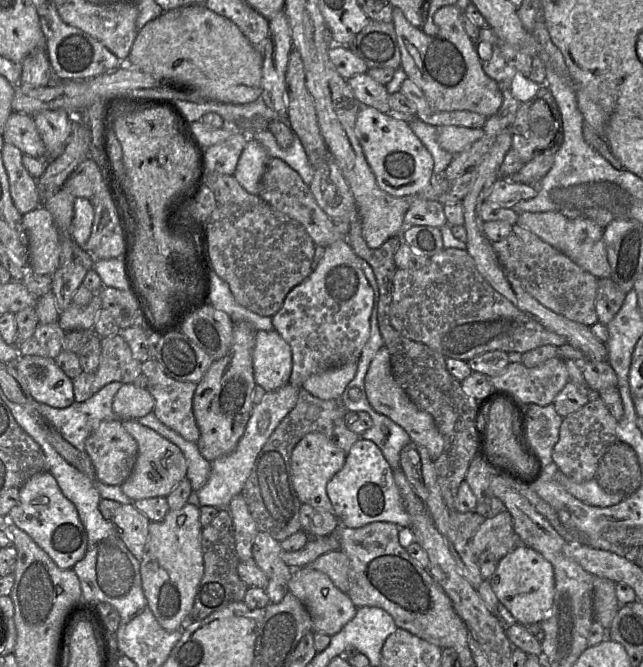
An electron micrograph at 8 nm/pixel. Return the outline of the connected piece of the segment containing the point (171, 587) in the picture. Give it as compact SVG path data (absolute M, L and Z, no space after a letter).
M187 502L179 510L168 510L162 521L150 521L148 540L140 562L142 589L147 603L159 624L167 631L181 628L183 619L191 611L197 593L198 585L204 572L203 554L201 547L200 506Z

